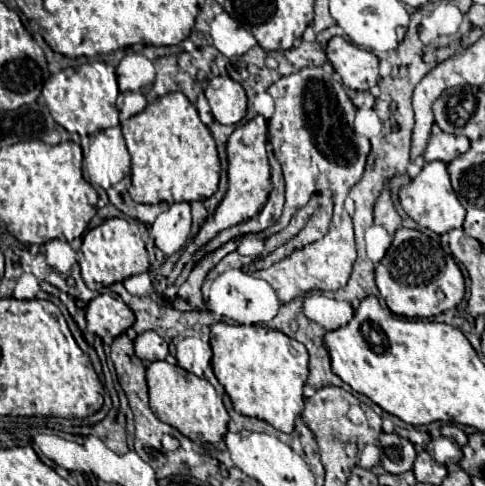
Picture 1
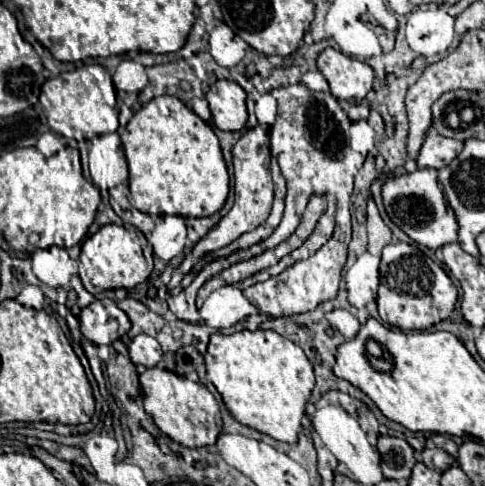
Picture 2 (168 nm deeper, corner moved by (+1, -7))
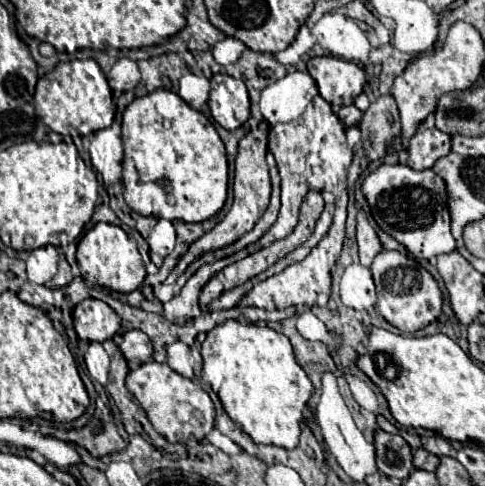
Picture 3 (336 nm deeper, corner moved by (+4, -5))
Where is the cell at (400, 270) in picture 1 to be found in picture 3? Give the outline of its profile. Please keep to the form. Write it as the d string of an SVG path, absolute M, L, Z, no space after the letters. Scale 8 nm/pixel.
M381 251L373 265L373 281L377 287L377 311L397 329L401 331L419 331L427 327L431 321L435 321L441 315L441 291L437 287L437 281L419 267L419 263L407 255L401 255L399 251Z

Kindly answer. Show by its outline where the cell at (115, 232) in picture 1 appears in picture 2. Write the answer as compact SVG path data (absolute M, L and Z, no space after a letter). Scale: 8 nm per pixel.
M104 225L81 245L78 275L88 293L98 295L106 289L134 289L144 283L153 271L153 251L144 234L134 227Z

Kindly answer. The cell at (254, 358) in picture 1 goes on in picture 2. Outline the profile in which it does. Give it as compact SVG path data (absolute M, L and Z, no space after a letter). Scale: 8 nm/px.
M244 329L232 335L214 333L210 337L208 353L204 359L206 359L208 379L214 383L214 387L222 395L224 405L238 423L248 425L264 435L270 435L276 441L284 441L284 443L298 441L298 433L302 429L302 417L306 415L306 403L314 389L314 371L304 351L296 343L278 335L276 331L264 331L264 329L256 329L256 331Z

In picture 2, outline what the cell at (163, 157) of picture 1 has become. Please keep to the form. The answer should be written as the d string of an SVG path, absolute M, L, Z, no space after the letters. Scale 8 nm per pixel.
M162 95L142 105L120 133L124 143L126 161L130 169L130 203L150 215L182 215L182 217L206 217L222 209L230 191L230 177L220 151L220 143L210 125L206 125L192 109L180 99Z

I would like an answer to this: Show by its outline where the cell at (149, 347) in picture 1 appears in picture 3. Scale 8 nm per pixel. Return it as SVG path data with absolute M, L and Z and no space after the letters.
M127 331L123 333L123 343L119 345L121 353L125 355L125 359L129 361L131 367L137 367L145 361L149 361L153 357L153 349L151 349L151 341L143 331Z

